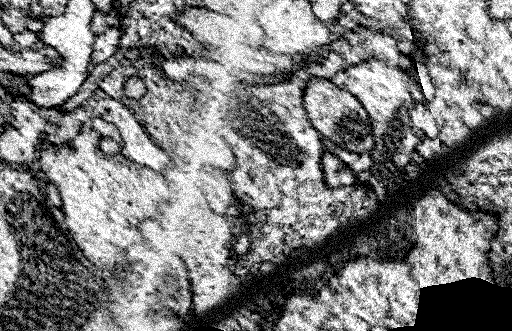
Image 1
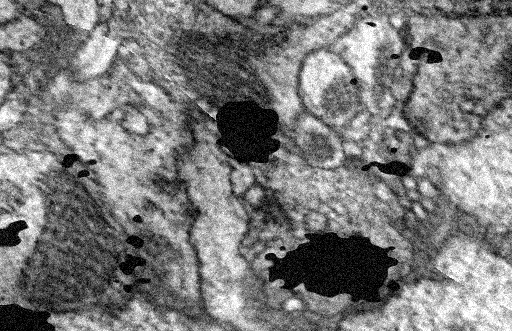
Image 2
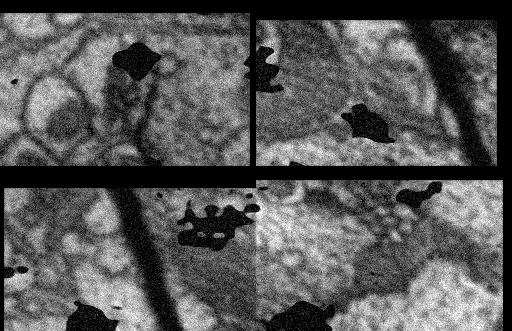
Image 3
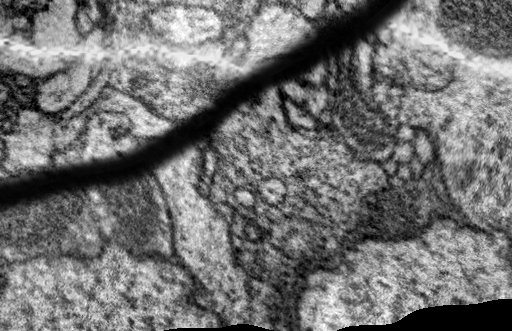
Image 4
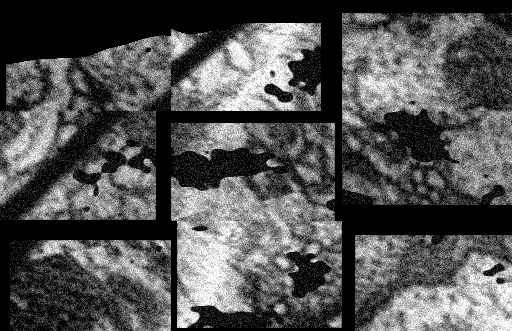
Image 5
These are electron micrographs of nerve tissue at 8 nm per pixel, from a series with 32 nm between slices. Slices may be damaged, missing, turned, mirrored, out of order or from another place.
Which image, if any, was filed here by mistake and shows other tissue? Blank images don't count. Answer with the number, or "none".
none

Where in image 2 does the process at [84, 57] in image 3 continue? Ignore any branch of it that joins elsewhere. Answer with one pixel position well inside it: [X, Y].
[375, 47]

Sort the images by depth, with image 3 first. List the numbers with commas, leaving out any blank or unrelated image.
3, 2, 5, 1, 4

